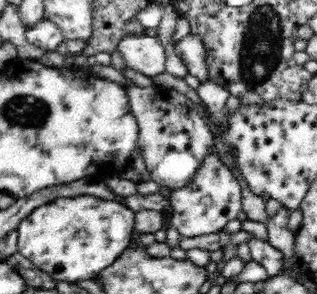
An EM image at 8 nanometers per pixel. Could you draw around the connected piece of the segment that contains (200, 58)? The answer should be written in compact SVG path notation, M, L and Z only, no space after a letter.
M190 33L183 36L174 45L176 56L184 62L189 74L196 76L200 82L208 80L208 67L206 67L206 49L202 43L202 37Z

